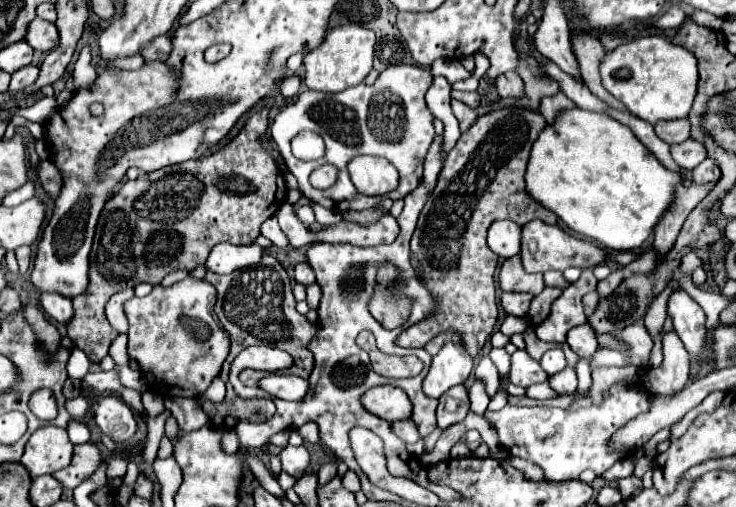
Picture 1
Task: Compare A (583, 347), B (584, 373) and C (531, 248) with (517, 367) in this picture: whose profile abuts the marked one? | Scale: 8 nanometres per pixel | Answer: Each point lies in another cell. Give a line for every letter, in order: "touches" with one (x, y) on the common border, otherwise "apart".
A: apart
B: apart
C: apart

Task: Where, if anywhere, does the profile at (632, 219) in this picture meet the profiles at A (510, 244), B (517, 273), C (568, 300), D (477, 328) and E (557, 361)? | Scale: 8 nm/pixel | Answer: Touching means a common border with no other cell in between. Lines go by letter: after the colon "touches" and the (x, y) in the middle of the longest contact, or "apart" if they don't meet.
A: apart
B: apart
C: apart
D: touches (525, 179)
E: apart

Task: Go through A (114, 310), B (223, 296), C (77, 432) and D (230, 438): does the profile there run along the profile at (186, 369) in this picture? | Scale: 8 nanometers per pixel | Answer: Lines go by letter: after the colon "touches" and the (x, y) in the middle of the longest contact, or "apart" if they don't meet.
A: touches (125, 313)
B: touches (219, 322)
C: apart
D: apart

